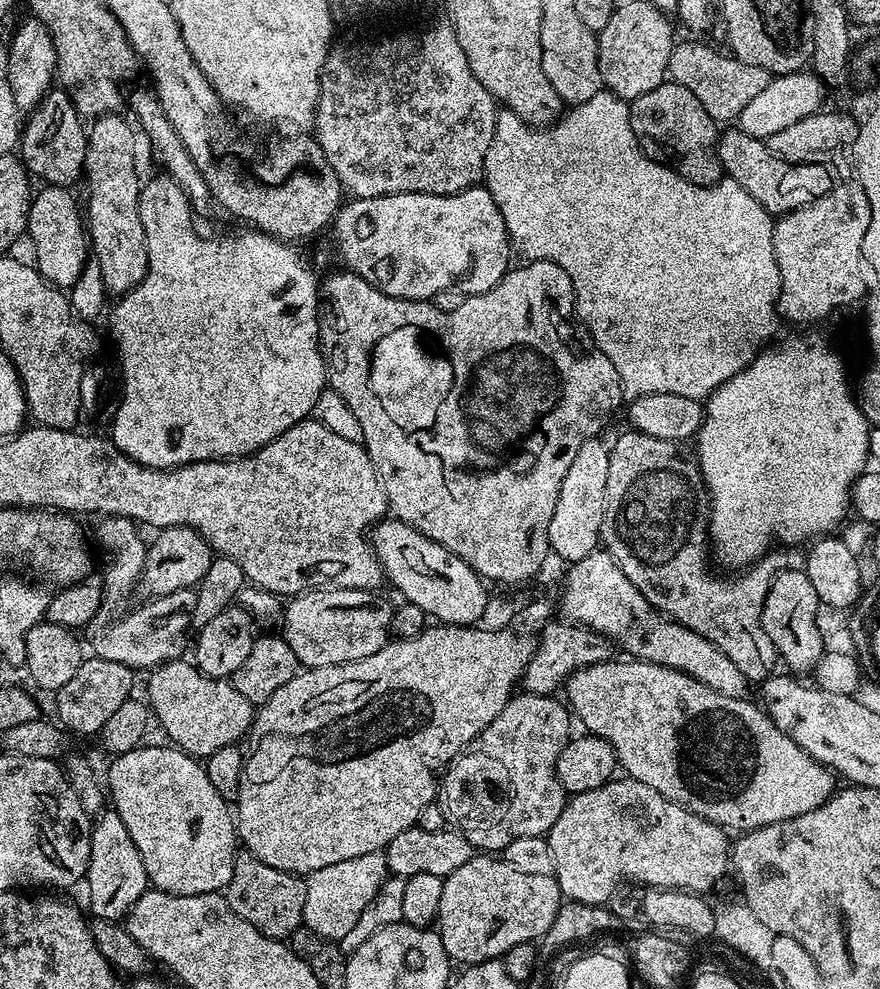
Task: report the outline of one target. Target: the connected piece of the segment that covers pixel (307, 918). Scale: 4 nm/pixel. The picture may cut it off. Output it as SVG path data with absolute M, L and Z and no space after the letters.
M362 854L362 858L350 858L346 862L334 862L334 866L322 866L322 870L309 872L306 877L306 906L303 927L322 934L328 940L339 942L358 922L362 910L370 906L376 897L377 854Z

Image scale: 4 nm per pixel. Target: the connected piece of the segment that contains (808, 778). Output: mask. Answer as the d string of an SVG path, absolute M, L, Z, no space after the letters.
M623 659L603 660L597 664L579 668L566 681L566 689L568 688L566 704L570 709L571 715L579 723L580 720L584 723L583 731L585 733L602 736L605 740L611 742L612 749L616 752L619 767L623 771L625 768L628 771L625 773L631 779L638 782L646 782L646 786L650 786L650 790L658 790L658 794L670 798L675 804L690 810L694 814L698 814L703 820L708 820L712 824L718 824L725 830L737 828L735 831L740 834L752 832L754 829L761 828L762 826L770 826L778 822L793 820L802 814L810 814L810 810L818 810L818 806L825 804L837 791L838 780L832 769L827 768L824 764L820 764L814 758L810 758L810 754L806 754L806 750L802 750L802 746L798 746L798 742L794 742L794 738L782 734L782 730L778 730L778 726L774 726L774 722L759 703L752 704L753 701L751 699L726 698L726 694L718 694L718 690L710 690L708 684L698 682L693 676L688 675L687 672L679 672L649 660Z

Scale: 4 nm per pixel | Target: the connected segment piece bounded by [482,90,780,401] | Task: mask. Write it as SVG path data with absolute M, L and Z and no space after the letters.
M602 90L598 94L594 94L594 98L590 98L590 102L586 102L582 106L569 107L555 124L545 127L543 130L537 130L533 125L526 123L518 114L507 110L497 111L494 138L490 142L490 150L486 150L486 158L484 159L484 179L482 184L483 187L490 190L490 198L494 198L494 202L498 202L498 210L502 210L502 218L506 222L506 230L508 231L508 243L512 245L513 253L517 257L524 256L520 258L523 258L525 261L549 260L558 266L562 266L562 270L566 270L566 274L570 274L572 292L576 295L576 303L574 305L575 315L578 317L578 320L580 316L581 321L579 320L579 323L581 325L584 323L588 327L589 333L587 332L587 335L590 337L594 347L602 350L602 354L606 354L606 358L610 358L610 362L614 362L614 370L618 370L618 378L624 388L625 397L635 398L637 396L645 396L646 394L682 394L682 398L694 398L695 400L703 401L715 388L722 386L722 382L734 378L734 374L741 372L765 345L773 339L771 336L776 332L776 320L778 321L776 303L780 297L780 275L778 274L778 262L774 258L774 242L772 241L774 217L772 213L767 212L758 202L754 202L754 198L750 198L750 194L746 194L746 190L742 190L742 186L738 186L738 182L721 178L717 184L711 184L708 188L703 188L686 178L682 178L677 172L666 167L666 165L651 160L640 149L638 138L630 126L629 101L622 99L620 96L615 96L610 91Z

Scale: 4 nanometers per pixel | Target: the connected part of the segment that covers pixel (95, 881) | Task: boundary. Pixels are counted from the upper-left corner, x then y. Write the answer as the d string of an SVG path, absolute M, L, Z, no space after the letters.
M105 810L95 817L90 834L90 862L88 863L88 874L86 885L88 884L88 908L97 920L110 920L120 922L128 915L128 911L142 898L142 894L149 891L150 885L146 866L142 866L142 854L138 854L138 846L134 846L134 838L130 838L130 833L126 831L126 825L122 823L122 818L118 818L115 810Z

